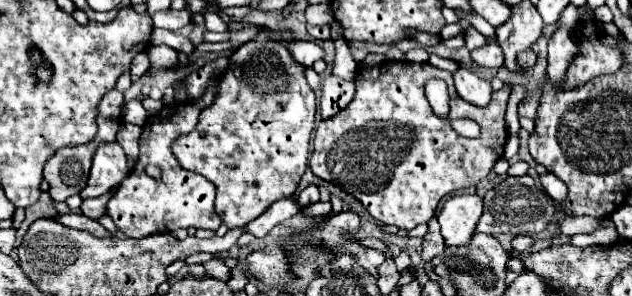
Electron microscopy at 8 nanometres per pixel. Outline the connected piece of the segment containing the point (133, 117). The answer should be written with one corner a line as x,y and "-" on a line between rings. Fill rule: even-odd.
138,100
126,102
124,108
122,108
122,120
124,120
124,122
142,126
142,124
146,122
146,116
148,116
148,112
144,110
144,106
142,106

